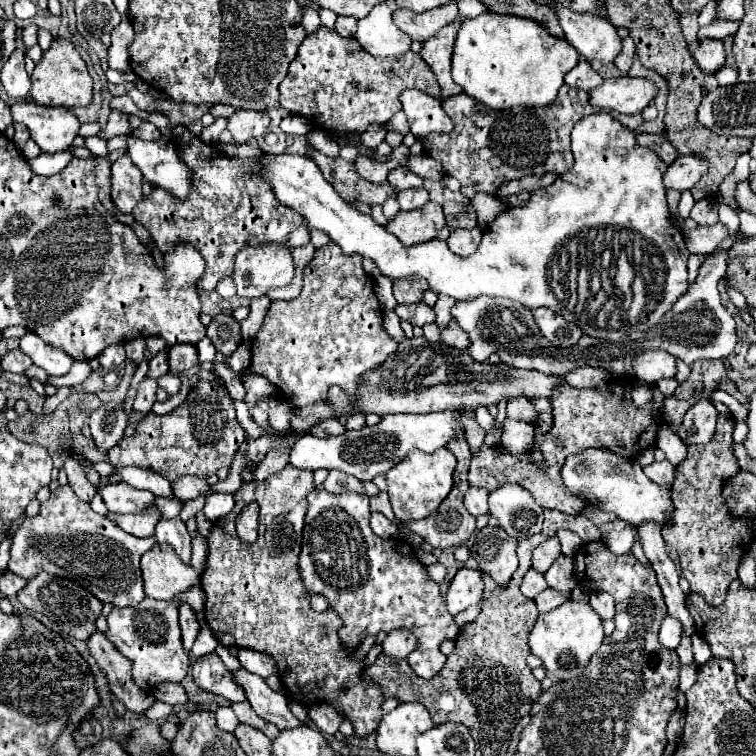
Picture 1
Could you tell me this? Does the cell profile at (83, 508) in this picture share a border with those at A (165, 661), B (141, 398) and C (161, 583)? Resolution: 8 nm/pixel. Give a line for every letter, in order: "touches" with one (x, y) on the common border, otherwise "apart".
A: touches (130, 606)
B: apart
C: touches (141, 570)

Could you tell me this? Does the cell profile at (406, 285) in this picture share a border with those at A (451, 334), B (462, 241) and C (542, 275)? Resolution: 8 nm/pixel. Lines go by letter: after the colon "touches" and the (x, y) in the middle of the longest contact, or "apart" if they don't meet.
A: apart
B: apart
C: touches (413, 276)

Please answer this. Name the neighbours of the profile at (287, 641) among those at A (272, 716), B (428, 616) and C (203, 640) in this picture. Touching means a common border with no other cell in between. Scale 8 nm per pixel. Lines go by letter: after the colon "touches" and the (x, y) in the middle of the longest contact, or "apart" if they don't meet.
A: touches (286, 698)
B: touches (301, 544)
C: touches (213, 633)

